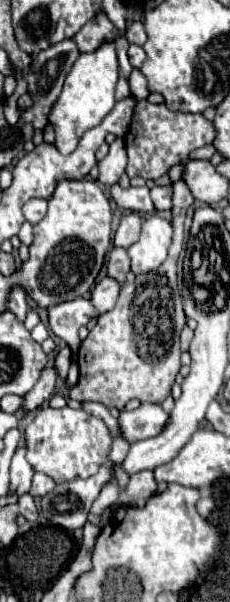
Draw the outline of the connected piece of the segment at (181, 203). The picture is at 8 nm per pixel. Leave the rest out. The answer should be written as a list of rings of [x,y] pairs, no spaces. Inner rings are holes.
[[[184,180],[174,182],[172,198],[172,226],[174,242],[170,256],[154,270],[136,276],[132,284],[124,284],[120,298],[108,314],[98,318],[98,324],[88,332],[88,338],[80,344],[78,366],[80,380],[70,390],[72,400],[94,400],[106,408],[122,410],[128,400],[162,404],[174,386],[174,378],[180,372],[180,332],[186,324],[182,310],[182,296],[176,284],[176,258],[182,248],[182,230],[186,210],[194,202]]]

